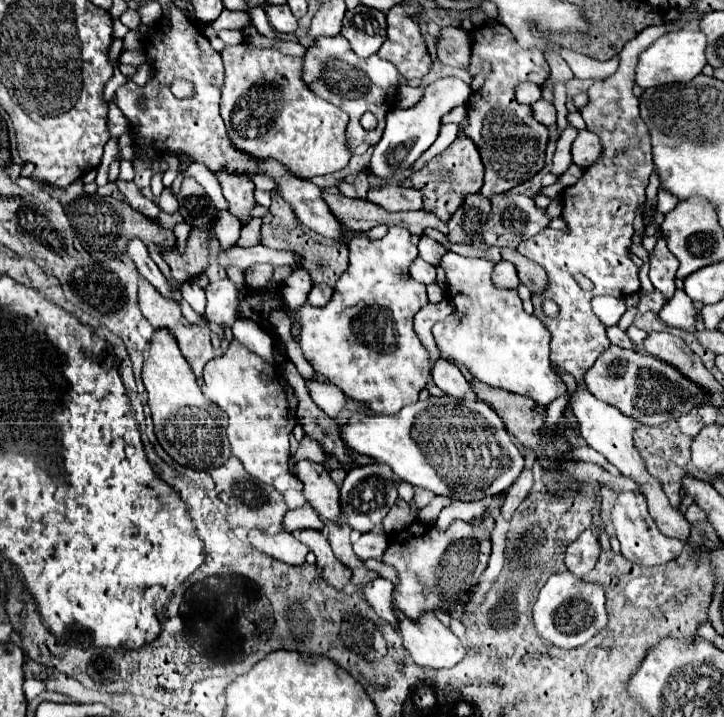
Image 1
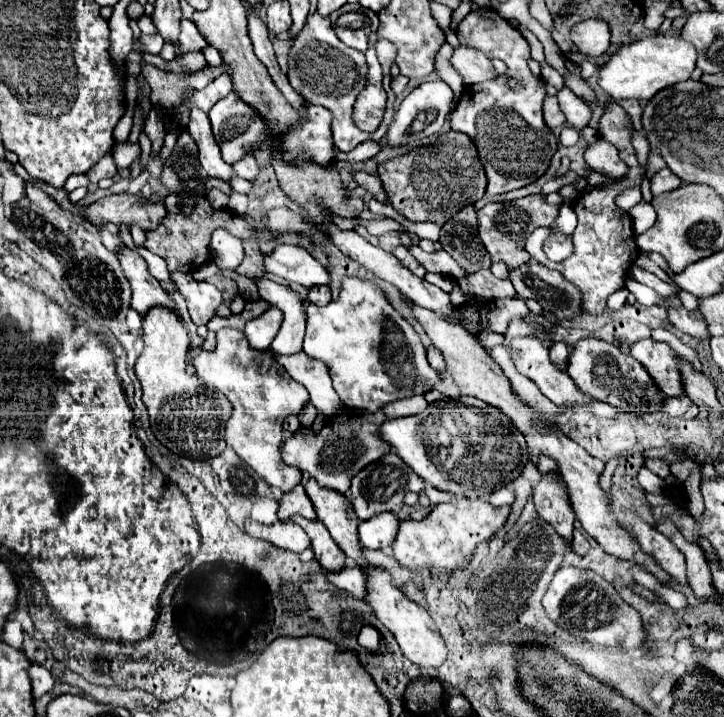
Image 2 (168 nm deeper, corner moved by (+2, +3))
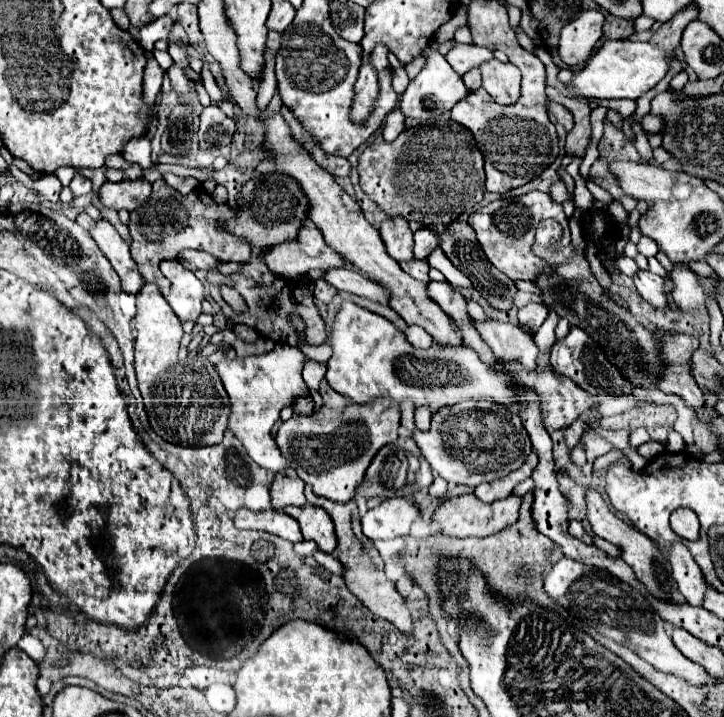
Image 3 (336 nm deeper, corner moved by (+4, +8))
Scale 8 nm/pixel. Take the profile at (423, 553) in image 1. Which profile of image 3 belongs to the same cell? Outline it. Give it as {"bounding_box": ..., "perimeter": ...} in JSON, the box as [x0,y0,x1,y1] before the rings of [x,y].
{"bounding_box":[434,494,522,538],"perimeter":[[[464,494],[464,496],[458,496],[458,498],[450,498],[444,506],[440,506],[434,514],[434,522],[440,524],[440,532],[446,532],[446,534],[456,536],[456,538],[490,536],[490,534],[496,534],[496,532],[504,530],[506,526],[510,526],[518,520],[520,504],[522,504],[522,496],[514,496],[514,494],[510,494],[504,500],[496,500],[492,504],[482,502],[474,494]]]}

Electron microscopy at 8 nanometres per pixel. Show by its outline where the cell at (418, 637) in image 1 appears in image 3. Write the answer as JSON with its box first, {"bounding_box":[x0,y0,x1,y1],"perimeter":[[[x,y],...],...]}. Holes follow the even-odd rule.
{"bounding_box":[306,488,412,632],"perimeter":[[[310,488],[306,490],[306,498],[310,504],[314,506],[320,506],[324,508],[334,526],[336,526],[336,538],[338,538],[338,546],[336,546],[336,556],[338,560],[342,562],[342,568],[344,568],[344,582],[348,586],[348,590],[352,594],[356,594],[362,604],[376,616],[380,618],[386,618],[388,622],[392,622],[400,632],[410,632],[412,628],[412,618],[410,618],[410,612],[404,604],[404,598],[396,592],[394,584],[386,578],[384,574],[384,560],[380,558],[378,550],[372,548],[370,544],[370,550],[368,550],[368,540],[364,538],[362,530],[360,530],[360,516],[358,516],[358,508],[356,508],[356,502],[350,500],[346,504],[334,504],[332,500],[326,500],[326,498],[320,498],[320,496],[314,496],[314,492],[310,492]],[[370,554],[370,556],[368,556]]]}

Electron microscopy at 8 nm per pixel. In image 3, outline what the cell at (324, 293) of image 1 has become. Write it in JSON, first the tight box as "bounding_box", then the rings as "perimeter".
{"bounding_box":[314,278,338,304],"perimeter":[[[320,278],[320,280],[314,282],[314,294],[316,294],[316,298],[318,298],[320,302],[326,302],[326,304],[328,304],[328,302],[338,294],[338,290],[336,290],[332,284],[328,284],[326,280]]]}

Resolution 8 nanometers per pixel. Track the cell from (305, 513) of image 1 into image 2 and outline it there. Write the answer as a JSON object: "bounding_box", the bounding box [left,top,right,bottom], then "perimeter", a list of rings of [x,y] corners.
{"bounding_box":[278,485,316,521],"perimeter":[[[296,485],[296,489],[292,489],[290,493],[284,493],[284,497],[280,501],[278,519],[280,521],[288,521],[292,515],[302,515],[306,519],[316,519],[314,505],[308,499],[308,495],[304,493],[302,485]]]}

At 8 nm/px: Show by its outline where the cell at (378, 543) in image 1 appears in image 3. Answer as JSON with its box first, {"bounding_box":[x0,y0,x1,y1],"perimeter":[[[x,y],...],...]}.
{"bounding_box":[362,498,420,540],"perimeter":[[[384,498],[380,506],[362,516],[362,532],[370,540],[388,540],[406,536],[410,524],[420,516],[418,506],[406,498]]]}

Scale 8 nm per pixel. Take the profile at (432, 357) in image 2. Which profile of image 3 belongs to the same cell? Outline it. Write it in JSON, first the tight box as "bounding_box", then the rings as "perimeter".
{"bounding_box":[404,326,434,348],"perimeter":[[[408,326],[404,330],[404,334],[406,334],[406,340],[410,340],[410,344],[414,348],[430,348],[432,342],[434,342],[432,336],[424,328],[420,328],[420,326]]]}

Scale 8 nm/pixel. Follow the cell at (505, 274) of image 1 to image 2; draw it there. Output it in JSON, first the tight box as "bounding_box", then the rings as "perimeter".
{"bounding_box":[450,269,514,305],"perimeter":[[[482,269],[476,271],[468,277],[468,281],[464,281],[464,285],[460,285],[460,281],[454,281],[454,289],[450,293],[452,303],[454,305],[462,305],[466,295],[476,295],[480,299],[502,299],[502,297],[514,297],[514,285],[510,283],[510,279],[498,279],[492,275],[490,269]]]}

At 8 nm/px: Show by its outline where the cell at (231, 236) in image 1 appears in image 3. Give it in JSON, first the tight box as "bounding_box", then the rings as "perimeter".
{"bounding_box":[302,360,326,390],"perimeter":[[[306,360],[306,366],[304,366],[302,376],[304,376],[304,382],[308,384],[310,390],[318,390],[324,374],[326,374],[326,366],[324,364],[318,364],[314,360]]]}

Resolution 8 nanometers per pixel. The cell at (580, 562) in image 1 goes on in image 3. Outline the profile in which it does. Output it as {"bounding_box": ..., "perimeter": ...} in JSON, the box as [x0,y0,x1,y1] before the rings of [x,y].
{"bounding_box":[570,520,592,544],"perimeter":[[[570,520],[570,534],[574,536],[574,538],[578,538],[578,540],[582,540],[584,544],[592,544],[592,536],[584,530],[584,526],[580,524],[580,522],[576,522],[576,520]]]}

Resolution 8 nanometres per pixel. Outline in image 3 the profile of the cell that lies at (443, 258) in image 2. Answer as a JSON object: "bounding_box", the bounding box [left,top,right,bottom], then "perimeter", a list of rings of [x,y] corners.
{"bounding_box":[378,216,412,262],"perimeter":[[[402,216],[396,218],[388,218],[380,224],[378,228],[380,238],[386,246],[386,252],[396,260],[396,262],[404,262],[404,260],[412,260],[412,230],[408,228],[408,222]]]}

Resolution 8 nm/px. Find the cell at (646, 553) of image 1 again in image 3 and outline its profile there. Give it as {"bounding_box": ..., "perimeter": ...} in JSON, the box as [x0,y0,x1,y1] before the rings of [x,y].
{"bounding_box":[670,544,708,606],"perimeter":[[[674,544],[674,548],[670,550],[670,564],[672,564],[672,576],[680,592],[686,596],[688,604],[702,606],[708,586],[698,564],[682,544]]]}

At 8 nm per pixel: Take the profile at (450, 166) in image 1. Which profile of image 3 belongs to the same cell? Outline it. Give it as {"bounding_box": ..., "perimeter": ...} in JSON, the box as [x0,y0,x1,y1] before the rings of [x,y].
{"bounding_box":[358,120,484,226],"perimeter":[[[448,120],[444,124],[418,124],[406,128],[394,142],[386,142],[382,136],[376,136],[370,146],[358,156],[358,176],[362,192],[378,204],[388,216],[400,214],[406,220],[418,220],[424,226],[432,224],[450,224],[462,212],[480,204],[484,196],[484,158],[476,146],[474,136],[462,124]]]}

